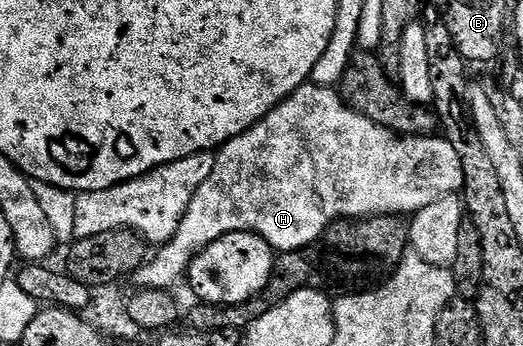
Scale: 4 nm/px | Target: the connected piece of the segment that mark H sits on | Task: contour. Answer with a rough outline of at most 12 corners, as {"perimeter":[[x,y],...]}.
{"perimeter":[[300,86],[214,153],[133,280],[255,232],[279,254],[333,224],[462,193],[442,135],[404,136]]}

